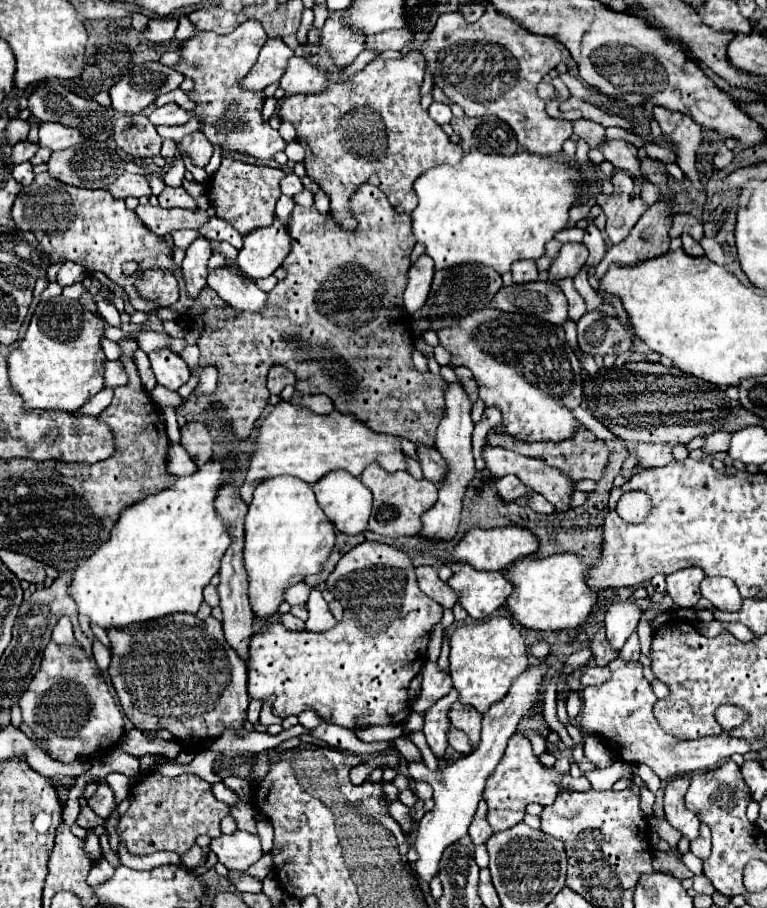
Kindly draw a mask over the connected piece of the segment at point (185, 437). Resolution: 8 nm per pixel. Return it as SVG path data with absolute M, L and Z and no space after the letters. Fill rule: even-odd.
M188 422L186 426L180 428L180 432L182 432L180 444L192 456L196 466L202 466L202 464L212 460L214 442L210 438L210 432L208 432L206 424L202 424L202 422Z

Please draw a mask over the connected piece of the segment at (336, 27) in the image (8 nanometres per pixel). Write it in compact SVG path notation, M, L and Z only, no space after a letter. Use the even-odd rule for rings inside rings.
M330 16L320 30L320 48L326 48L330 58L338 68L344 68L356 60L356 56L364 50L364 34L352 32L346 28L338 16Z

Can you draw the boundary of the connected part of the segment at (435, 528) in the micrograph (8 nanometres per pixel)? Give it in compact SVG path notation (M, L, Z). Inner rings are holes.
M442 366L440 374L442 374L444 382L448 382L448 390L446 390L446 412L444 412L444 418L442 418L442 422L438 426L438 432L436 432L436 450L440 452L440 456L446 462L446 474L438 482L438 500L436 500L436 504L428 512L422 514L422 526L424 528L422 528L420 534L428 536L428 538L448 540L458 530L462 496L464 496L470 480L476 474L474 472L474 456L472 456L472 430L474 430L474 422L470 418L472 402L468 400L466 392L458 384L452 368L450 366Z

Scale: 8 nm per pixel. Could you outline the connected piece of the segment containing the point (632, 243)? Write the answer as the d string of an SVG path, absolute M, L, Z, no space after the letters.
M664 202L650 206L644 216L636 222L636 226L630 230L630 234L616 246L612 246L604 260L594 268L594 276L598 282L608 272L608 266L636 266L650 258L662 256L668 252L668 230L670 230L672 216L666 216Z

